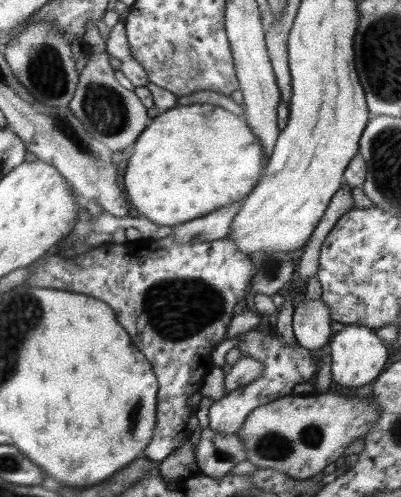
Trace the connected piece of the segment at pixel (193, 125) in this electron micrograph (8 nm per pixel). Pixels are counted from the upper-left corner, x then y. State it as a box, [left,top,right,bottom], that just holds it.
[124,104,267,227]

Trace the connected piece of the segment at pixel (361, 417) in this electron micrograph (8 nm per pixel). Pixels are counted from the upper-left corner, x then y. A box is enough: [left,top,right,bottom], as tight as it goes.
[238,394,378,480]

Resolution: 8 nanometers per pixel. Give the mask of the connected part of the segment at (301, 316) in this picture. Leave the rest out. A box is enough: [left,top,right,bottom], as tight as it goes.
[293,298,333,351]

